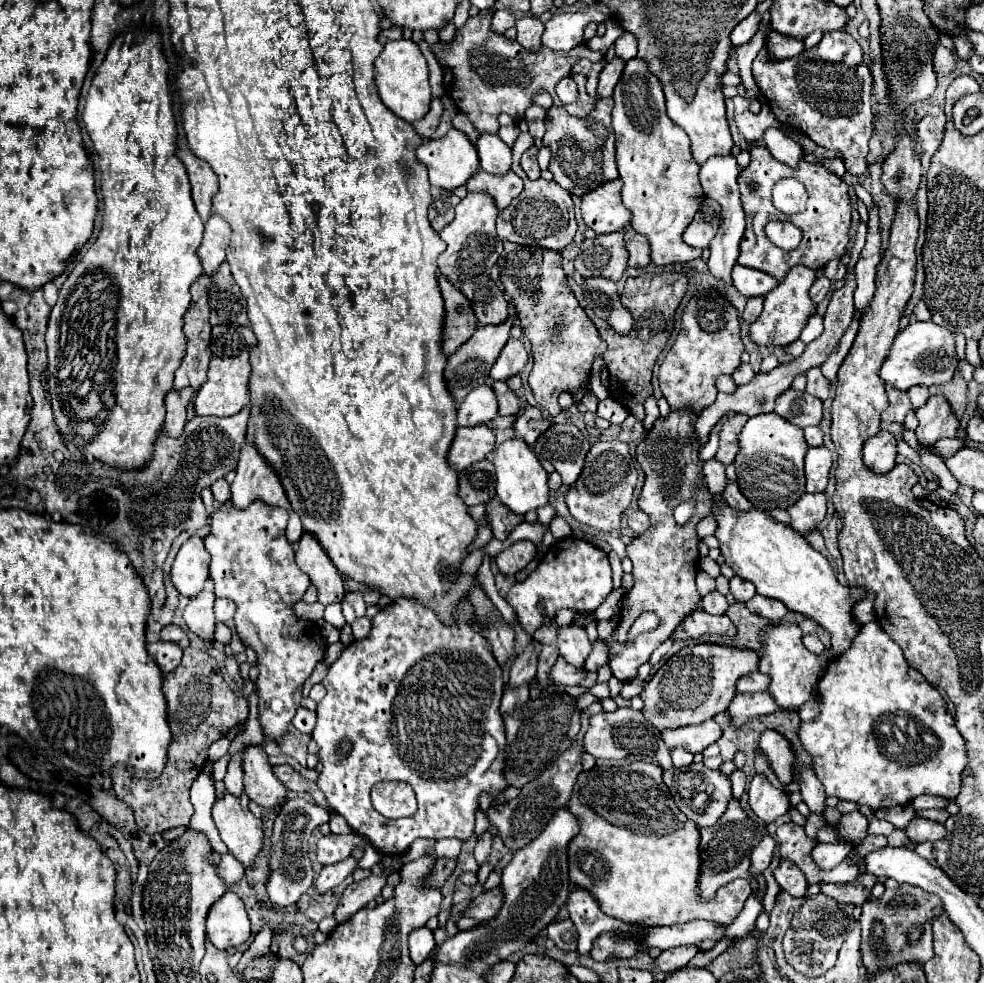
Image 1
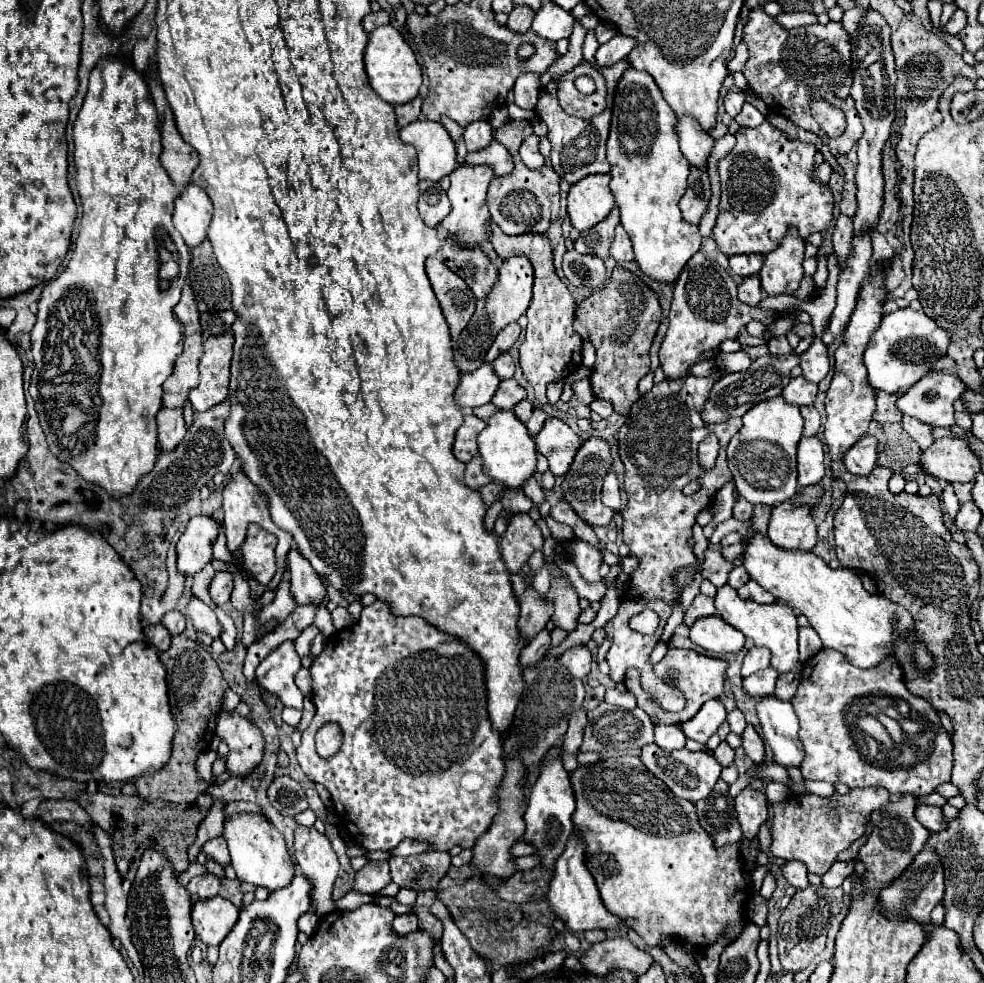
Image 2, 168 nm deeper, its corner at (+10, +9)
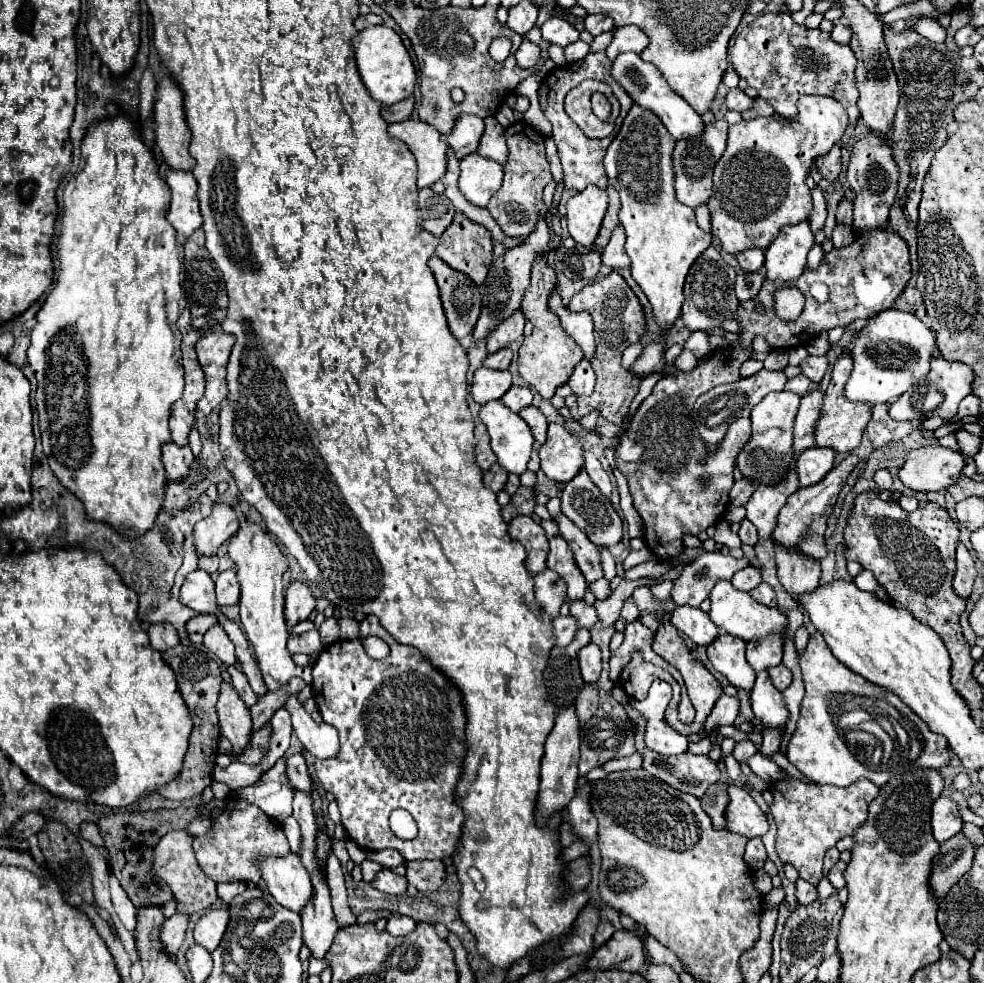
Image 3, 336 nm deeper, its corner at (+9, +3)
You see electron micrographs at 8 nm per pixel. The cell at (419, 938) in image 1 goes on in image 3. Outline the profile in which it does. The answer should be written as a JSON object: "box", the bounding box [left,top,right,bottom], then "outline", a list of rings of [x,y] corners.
{"box":[385,913,417,937],"outline":[[[395,913],[395,915],[389,917],[385,929],[387,929],[391,935],[395,935],[395,937],[403,937],[403,935],[411,933],[415,927],[417,927],[417,923],[415,923],[411,917],[407,917],[407,915],[397,915],[397,913]]]}

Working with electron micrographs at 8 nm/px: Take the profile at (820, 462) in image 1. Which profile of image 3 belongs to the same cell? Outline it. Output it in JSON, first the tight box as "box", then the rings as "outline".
{"box":[797,447,835,487],"outline":[[[821,447],[805,449],[797,459],[799,487],[809,487],[821,481],[833,469],[833,461],[835,461],[833,449],[821,449]]]}

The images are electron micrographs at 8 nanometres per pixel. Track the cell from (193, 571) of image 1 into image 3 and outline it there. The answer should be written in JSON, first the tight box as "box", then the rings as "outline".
{"box":[193,505,239,557],"outline":[[[213,505],[213,513],[193,529],[193,545],[199,557],[213,557],[239,527],[237,513],[229,505]]]}

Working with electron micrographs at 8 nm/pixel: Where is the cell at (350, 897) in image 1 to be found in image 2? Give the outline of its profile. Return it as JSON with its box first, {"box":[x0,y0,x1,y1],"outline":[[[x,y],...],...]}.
{"box":[354,861,392,893],"outline":[[[370,861],[364,869],[360,869],[356,873],[356,885],[354,885],[354,889],[360,891],[360,893],[378,893],[390,881],[392,881],[392,877],[390,877],[388,863],[386,861],[384,863]]]}

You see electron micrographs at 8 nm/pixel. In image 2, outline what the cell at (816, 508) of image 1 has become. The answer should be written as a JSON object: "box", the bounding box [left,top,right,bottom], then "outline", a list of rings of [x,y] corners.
{"box":[768,501,816,551],"outline":[[[790,501],[772,509],[768,539],[780,549],[812,551],[816,545],[816,525],[808,507],[794,507]]]}

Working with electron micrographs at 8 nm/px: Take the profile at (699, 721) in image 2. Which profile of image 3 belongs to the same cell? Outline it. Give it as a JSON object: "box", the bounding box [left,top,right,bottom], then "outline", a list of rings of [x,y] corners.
{"box":[705,695,739,731],"outline":[[[721,695],[713,707],[713,711],[709,713],[707,721],[705,721],[705,729],[711,731],[719,725],[733,725],[733,721],[739,715],[739,699],[737,697],[727,697]]]}

